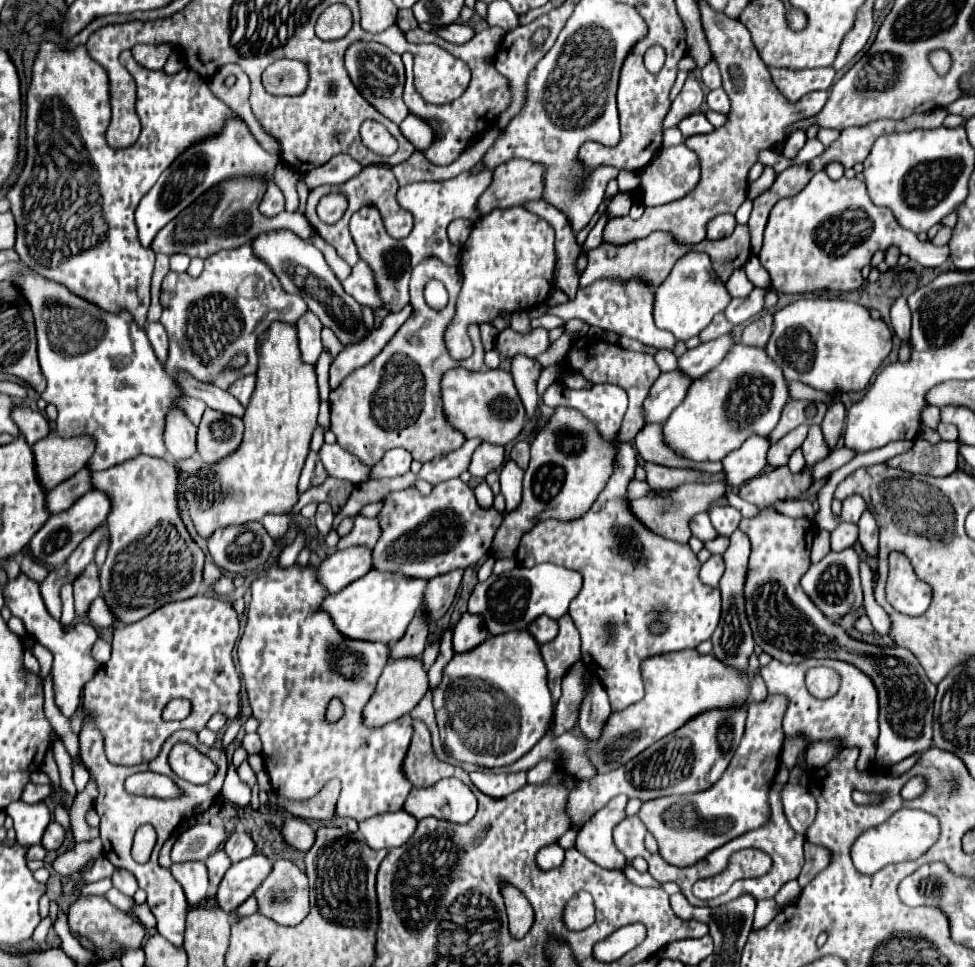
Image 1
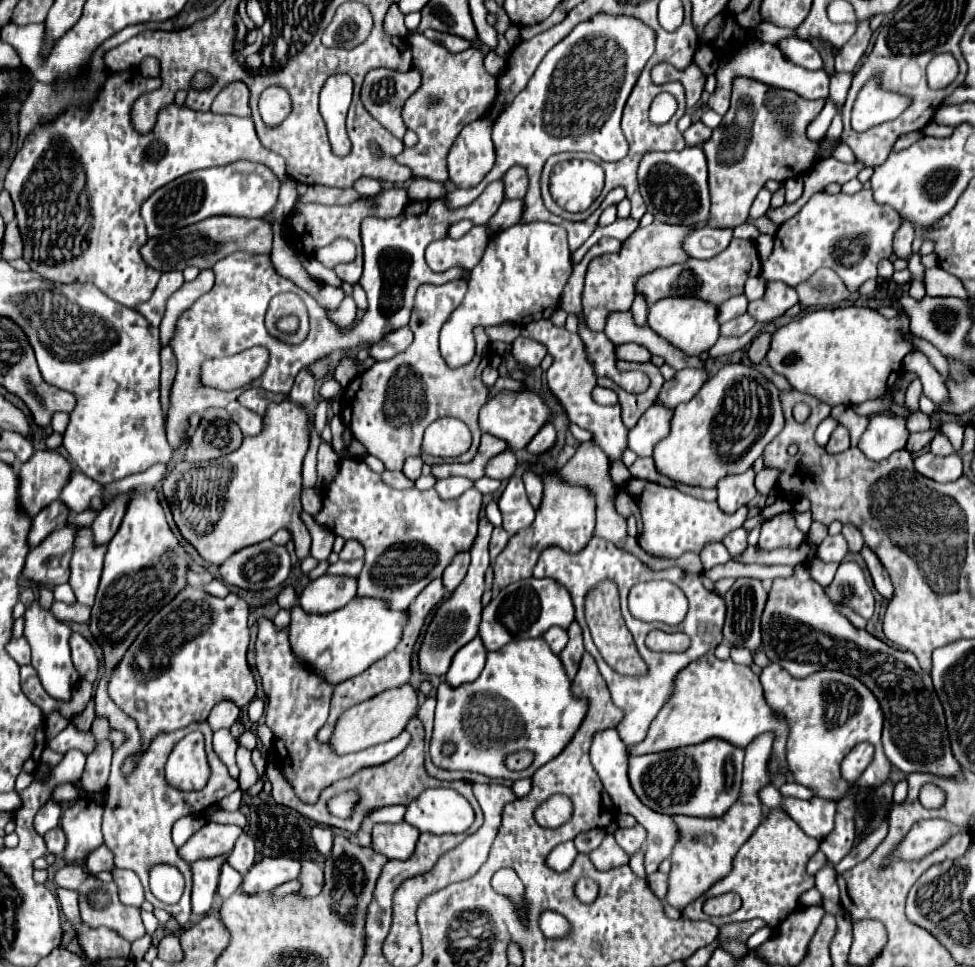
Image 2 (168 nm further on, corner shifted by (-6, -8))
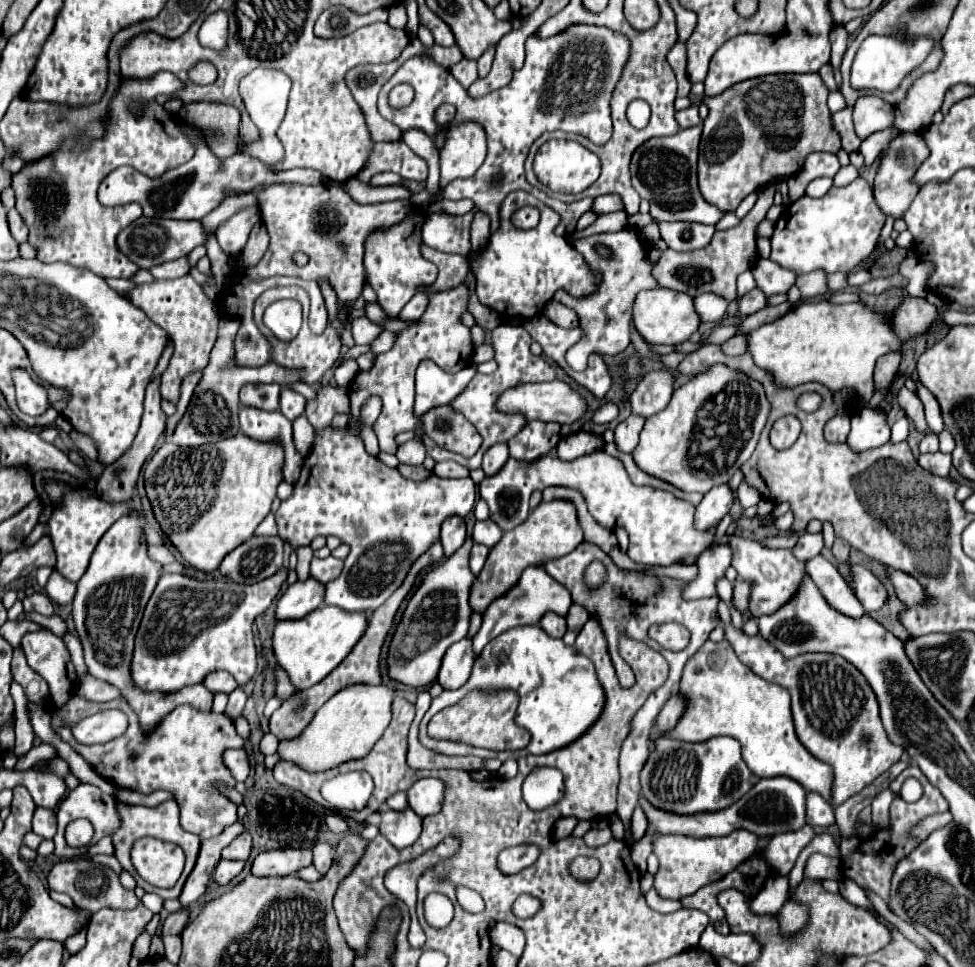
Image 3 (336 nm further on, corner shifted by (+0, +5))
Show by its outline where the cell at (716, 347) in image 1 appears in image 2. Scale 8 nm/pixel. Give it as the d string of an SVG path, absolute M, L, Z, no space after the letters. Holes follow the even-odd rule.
M685 368L679 370L669 382L663 384L663 390L659 394L659 402L663 402L667 408L675 408L681 402L687 402L691 396L695 396L703 382L707 382L709 374L707 368Z

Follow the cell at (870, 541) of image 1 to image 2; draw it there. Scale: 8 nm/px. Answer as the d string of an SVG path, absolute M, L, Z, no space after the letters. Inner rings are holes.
M863 546L861 550L861 556L871 572L871 578L873 578L873 584L875 584L875 590L883 596L883 598L891 598L893 594L893 584L889 580L889 574L887 570L883 568L883 564L879 562L879 558L875 558L875 552L869 548L869 546Z

